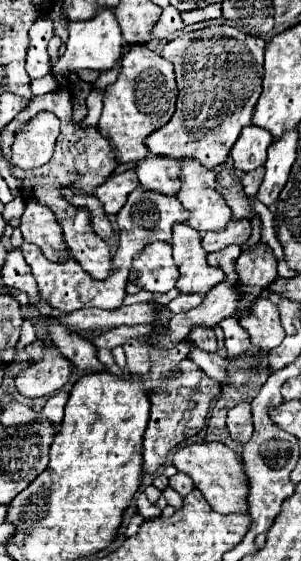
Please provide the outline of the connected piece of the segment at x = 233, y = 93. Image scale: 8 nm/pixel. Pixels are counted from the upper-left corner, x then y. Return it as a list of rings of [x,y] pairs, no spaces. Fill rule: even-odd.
[[[230,25],[182,33],[168,41],[162,57],[174,65],[178,103],[170,123],[146,139],[148,151],[162,157],[196,159],[206,169],[222,165],[240,131],[252,123],[252,111],[262,93],[264,47],[264,39]]]

